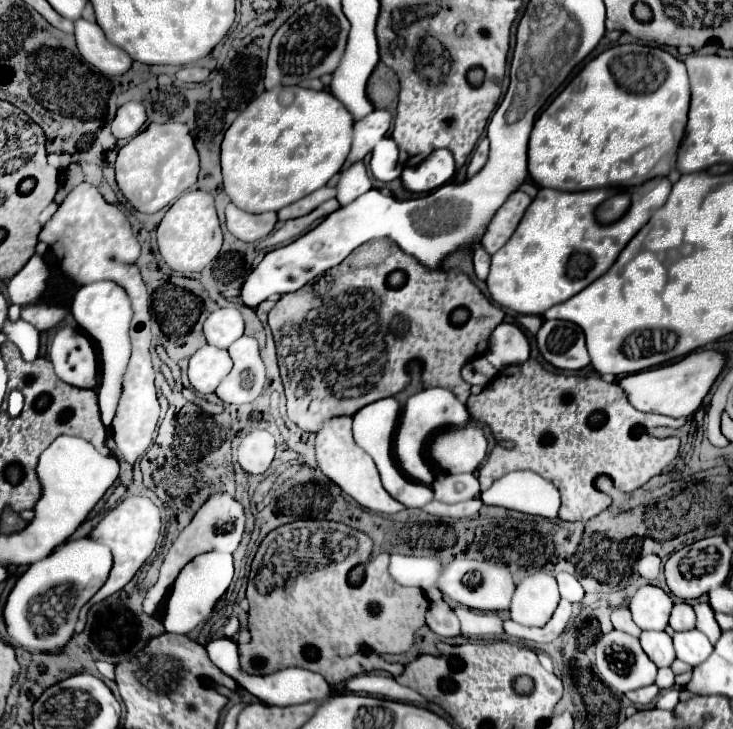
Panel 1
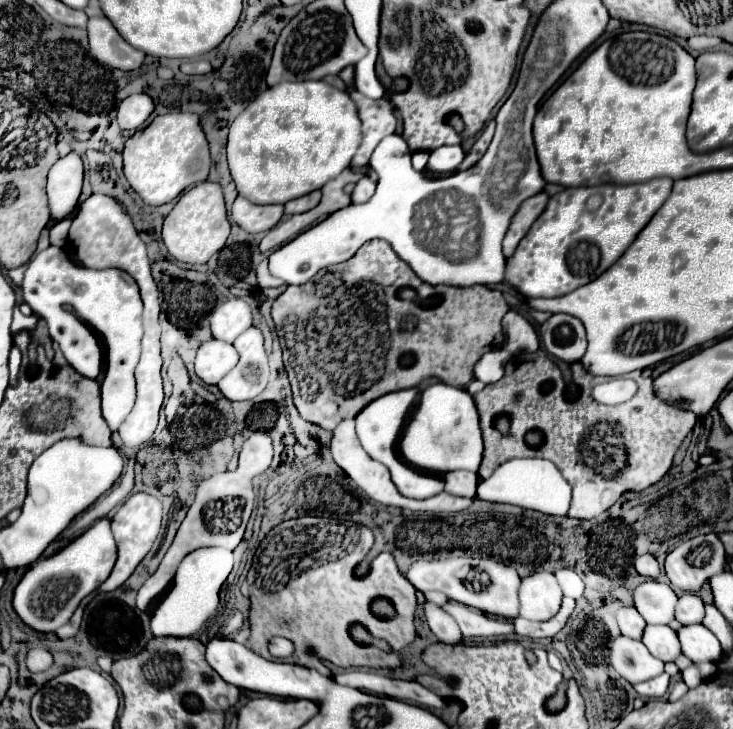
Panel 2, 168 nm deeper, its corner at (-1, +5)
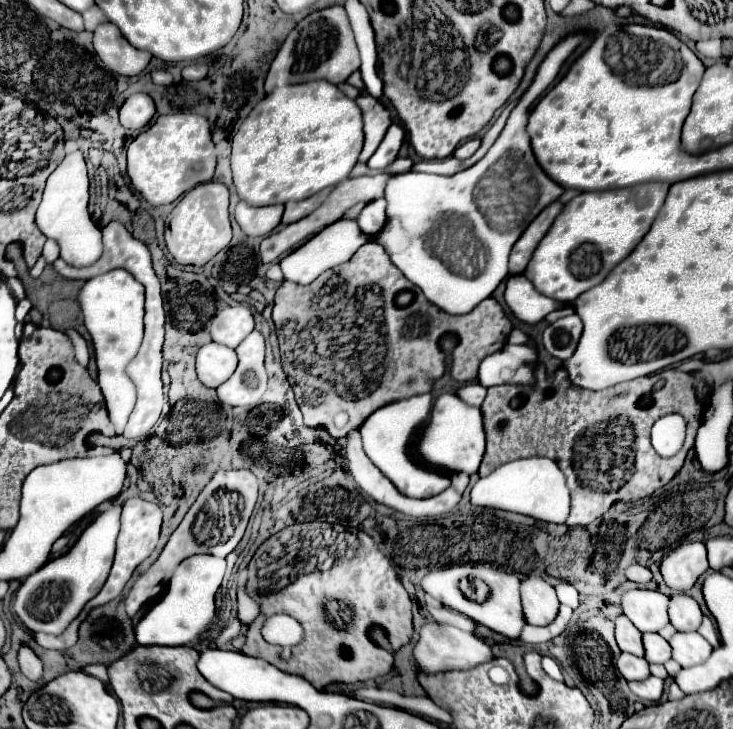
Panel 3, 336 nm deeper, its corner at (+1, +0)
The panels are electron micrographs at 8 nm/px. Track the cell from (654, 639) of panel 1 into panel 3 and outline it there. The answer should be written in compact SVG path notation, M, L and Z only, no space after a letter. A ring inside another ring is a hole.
M644 633L642 641L644 641L648 663L666 663L670 659L672 649L670 649L668 641L662 639L658 633Z

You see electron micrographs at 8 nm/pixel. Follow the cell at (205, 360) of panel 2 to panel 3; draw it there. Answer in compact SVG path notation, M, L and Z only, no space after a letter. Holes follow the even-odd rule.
M220 343L204 345L196 355L196 373L206 387L222 385L234 373L236 365L236 351Z

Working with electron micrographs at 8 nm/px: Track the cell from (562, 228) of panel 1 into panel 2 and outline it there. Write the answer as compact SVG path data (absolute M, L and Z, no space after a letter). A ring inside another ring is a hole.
M654 178L642 184L602 184L602 186L566 188L558 194L554 194L544 212L536 218L528 234L522 238L518 248L510 258L506 258L506 270L504 270L504 282L514 286L524 298L556 298L564 296L586 282L598 278L604 270L608 270L632 244L632 240L638 236L638 232L650 222L654 212L664 204L672 190L674 180L672 178ZM590 198L600 198L600 204L592 208L588 204Z

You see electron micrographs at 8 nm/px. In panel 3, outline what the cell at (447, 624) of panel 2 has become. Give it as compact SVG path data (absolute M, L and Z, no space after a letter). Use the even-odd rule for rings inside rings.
M428 623L420 629L420 639L412 651L412 663L416 667L416 673L426 673L426 675L440 671L454 671L454 669L472 669L490 659L492 659L492 649L484 639L476 637L474 633L466 633L462 629L438 623Z

